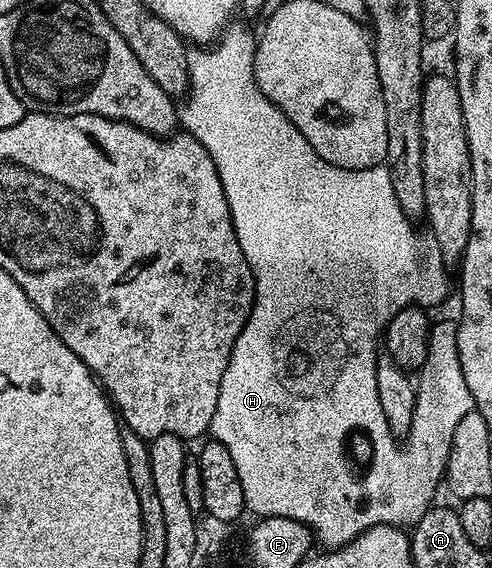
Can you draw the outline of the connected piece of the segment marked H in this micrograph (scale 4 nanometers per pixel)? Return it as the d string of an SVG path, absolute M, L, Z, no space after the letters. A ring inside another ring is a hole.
M234 20L228 26L223 40L216 46L216 49L218 48L217 53L209 53L213 51L206 51L201 47L193 47L188 50L188 100L184 102L184 104L186 103L185 106L183 104L180 106L179 121L184 132L191 134L195 139L199 139L199 143L203 143L203 147L207 147L207 155L211 155L211 159L215 159L215 167L219 171L219 179L223 179L223 191L227 195L227 203L231 207L231 219L235 223L235 235L239 239L239 247L243 247L243 255L247 259L247 263L253 261L251 271L257 269L257 275L254 277L255 295L265 293L265 285L261 285L261 281L265 281L265 277L269 277L269 297L277 297L277 329L273 329L273 317L265 317L265 313L261 313L261 305L255 305L257 306L257 313L251 311L239 339L235 339L231 359L227 363L227 371L223 371L223 379L219 383L219 403L215 407L215 415L209 424L209 433L212 440L223 443L223 447L227 447L227 451L231 454L231 459L235 463L235 471L239 471L239 483L243 483L243 499L245 500L246 510L250 514L252 512L257 513L253 515L258 518L286 517L287 519L295 519L300 525L306 525L307 528L312 529L314 538L320 544L322 541L325 544L322 546L326 550L332 551L340 549L348 541L354 541L360 533L367 531L373 525L412 526L431 508L434 504L433 496L437 493L437 484L439 486L442 484L445 475L445 464L453 446L455 427L459 427L459 419L463 419L463 415L474 412L475 406L471 391L467 391L467 379L463 379L463 367L459 367L458 322L456 320L441 321L438 325L436 322L431 329L431 352L429 358L425 361L423 370L423 376L425 376L423 411L418 412L415 417L417 446L414 447L413 453L404 453L397 446L400 445L398 438L394 437L393 432L389 430L387 417L383 415L383 407L379 404L379 387L375 387L375 367L379 356L378 350L369 353L369 349L361 349L361 341L369 341L369 337L373 337L380 342L389 321L396 315L398 310L393 307L393 281L397 281L397 277L393 277L393 273L391 273L389 279L377 279L377 277L361 279L359 277L359 279L353 281L349 273L341 277L341 269L339 269L341 265L337 263L337 253L335 253L337 251L335 243L337 241L347 241L347 237L349 237L349 241L351 241L351 237L353 237L353 241L373 241L365 233L357 233L359 229L363 231L363 227L345 227L345 225L394 225L391 229L389 227L383 229L383 233L387 231L385 241L395 241L396 238L403 235L402 229L397 227L397 221L393 221L393 205L399 205L399 199L393 201L395 187L389 189L391 175L388 168L385 167L376 169L335 167L331 163L327 163L327 159L323 159L317 154L315 147L311 147L311 143L307 143L307 139L303 139L299 127L295 127L295 123L291 123L291 119L287 119L287 115L283 115L283 111L279 106L271 103L267 99L267 95L263 95L263 91L259 91L259 83L255 79L255 55L257 54L258 38L255 33L252 33L244 25L246 22L240 20ZM216 81L217 101L201 101L208 95L209 85L215 84ZM281 329L301 329L301 333L309 333L309 337L321 337L321 333L325 333L325 337L353 337L353 341L357 341L357 349L329 349L329 345L325 345L325 341L321 341L321 345L305 345L305 337L301 337L301 341L293 341L293 333L281 333ZM353 432L362 433L365 436L366 443L369 444L369 466L362 473L353 466L352 459L345 454L345 440ZM397 501L405 501L405 513L397 513Z

